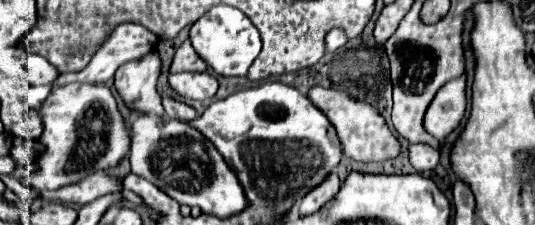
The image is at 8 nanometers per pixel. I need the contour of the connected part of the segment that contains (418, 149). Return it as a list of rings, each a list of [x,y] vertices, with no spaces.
[[[426,143],[410,145],[408,153],[410,153],[410,163],[418,173],[432,171],[438,165],[438,151]]]

